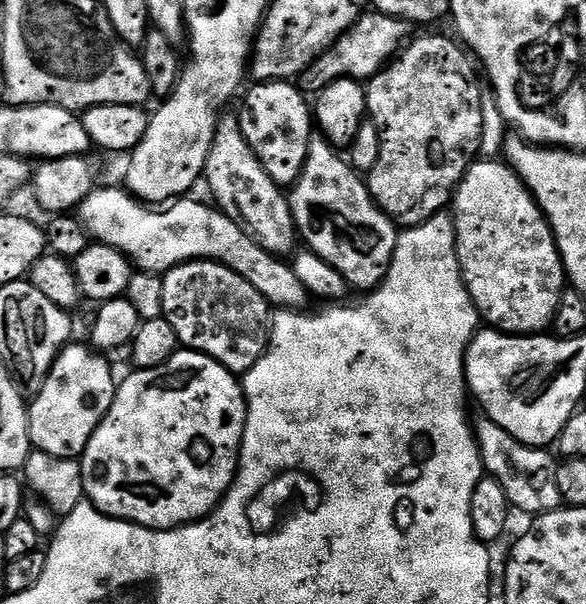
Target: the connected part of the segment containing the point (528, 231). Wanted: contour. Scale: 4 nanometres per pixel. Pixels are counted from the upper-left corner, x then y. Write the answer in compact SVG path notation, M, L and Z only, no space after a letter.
M482 160L473 163L460 179L450 205L452 224L456 228L456 257L460 263L460 273L485 325L509 334L543 333L540 331L551 325L558 310L560 295L566 287L564 264L560 261L552 227L544 217L544 212L536 205L536 199L507 163L495 164L492 160Z

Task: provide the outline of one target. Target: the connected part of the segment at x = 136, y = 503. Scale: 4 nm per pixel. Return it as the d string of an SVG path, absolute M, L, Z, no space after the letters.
M177 350L162 366L141 368L133 371L133 373L133 376L128 376L125 380L119 381L116 397L106 414L106 418L102 418L98 430L94 430L94 434L90 438L86 462L80 465L84 495L105 516L112 516L116 520L129 520L132 524L141 524L143 528L171 530L183 528L186 524L195 524L197 520L209 516L220 505L221 500L224 499L224 496L230 490L230 486L236 480L236 472L240 468L240 447L242 446L244 427L248 417L248 402L244 398L241 381L230 369L219 364L214 358L191 350Z

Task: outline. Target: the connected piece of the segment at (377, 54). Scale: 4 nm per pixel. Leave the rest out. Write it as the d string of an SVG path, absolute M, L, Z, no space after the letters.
M375 10L365 11L357 20L356 25L342 33L338 42L330 46L330 50L323 52L313 64L299 77L298 84L305 93L321 92L330 82L335 80L359 80L367 82L378 75L404 47L409 39L409 25L403 20L387 16Z

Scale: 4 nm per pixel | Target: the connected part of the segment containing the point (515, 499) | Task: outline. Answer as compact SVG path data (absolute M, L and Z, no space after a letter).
M483 414L474 420L476 445L480 451L480 461L484 463L485 473L506 490L506 498L513 509L529 512L529 517L541 516L543 512L555 512L562 501L558 494L558 478L556 477L557 457L551 456L547 447L531 448L529 444L518 442L498 422L494 422Z

